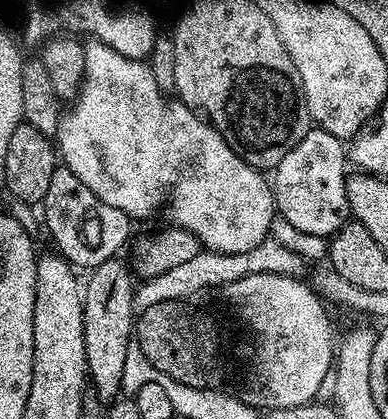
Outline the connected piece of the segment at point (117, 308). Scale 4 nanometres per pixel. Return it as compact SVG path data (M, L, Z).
M113 258L94 268L90 275L91 283L95 287L89 288L88 291L86 288L85 291L87 300L83 316L83 342L87 346L87 370L93 390L104 401L114 400L120 394L119 386L123 383L123 362L127 359L127 339L119 335L119 330L127 319L129 271L124 264L123 268L119 262L118 258Z

